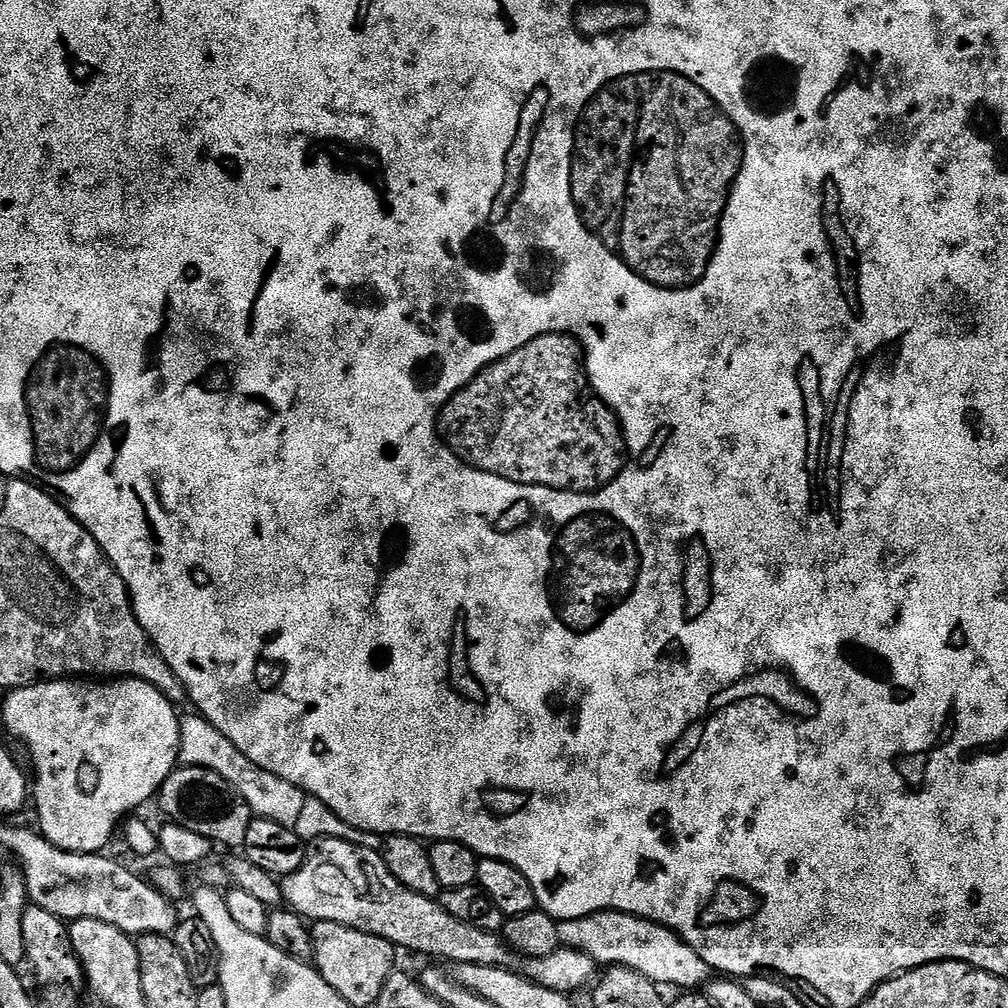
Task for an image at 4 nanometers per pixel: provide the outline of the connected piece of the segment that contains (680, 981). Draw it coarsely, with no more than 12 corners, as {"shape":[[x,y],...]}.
{"shape":[[595,912],[558,938],[597,965],[696,990],[708,963],[652,920]]}

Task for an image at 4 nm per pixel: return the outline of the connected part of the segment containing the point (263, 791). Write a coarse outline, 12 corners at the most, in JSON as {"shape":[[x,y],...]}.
{"shape":[[199,714],[180,718],[179,763],[214,770],[259,819],[295,828],[306,793],[254,766]]}

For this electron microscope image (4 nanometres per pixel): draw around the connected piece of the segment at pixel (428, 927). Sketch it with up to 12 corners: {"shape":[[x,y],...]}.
{"shape":[[317,840],[282,880],[305,920],[452,966],[509,967],[497,933],[406,890],[381,853]]}

